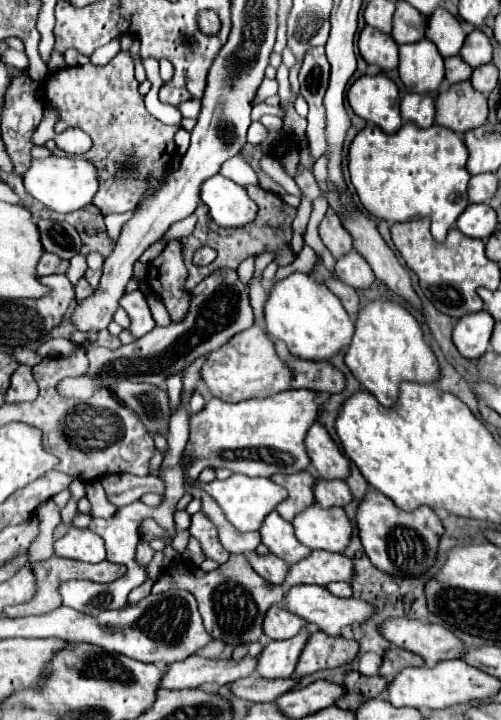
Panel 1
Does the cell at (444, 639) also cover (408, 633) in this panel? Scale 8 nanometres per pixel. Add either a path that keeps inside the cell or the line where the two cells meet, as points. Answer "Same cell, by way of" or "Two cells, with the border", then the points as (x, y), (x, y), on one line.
Same cell, by way of (429, 641)

